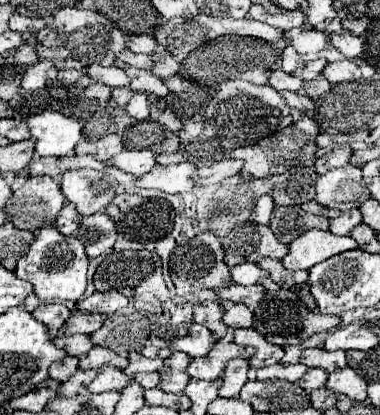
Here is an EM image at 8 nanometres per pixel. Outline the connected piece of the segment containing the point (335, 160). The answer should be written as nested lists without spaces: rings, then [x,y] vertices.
[[[349,145],[339,147],[339,149],[333,149],[333,151],[329,151],[329,153],[325,153],[325,155],[321,155],[321,157],[317,159],[315,171],[317,171],[319,175],[325,175],[325,171],[329,171],[329,169],[333,169],[333,167],[343,167],[343,165],[349,163],[351,153],[353,153],[353,149],[351,149]]]

